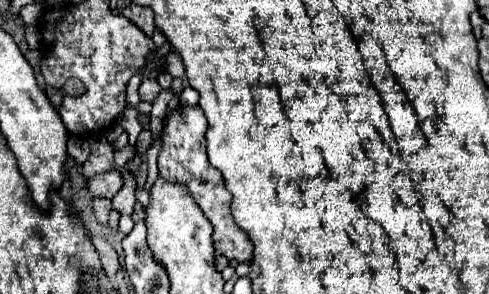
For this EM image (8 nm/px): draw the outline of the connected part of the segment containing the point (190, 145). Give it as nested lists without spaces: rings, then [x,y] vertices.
[[[178,106],[178,110],[168,116],[164,120],[164,132],[162,132],[162,148],[160,148],[160,156],[158,156],[158,170],[162,176],[166,176],[166,180],[174,180],[174,182],[184,182],[190,196],[196,200],[196,204],[200,206],[200,210],[204,212],[204,216],[210,220],[214,232],[212,232],[212,240],[214,240],[214,250],[216,254],[226,256],[228,260],[236,260],[240,262],[248,262],[250,260],[250,240],[246,240],[246,234],[234,224],[234,218],[230,214],[230,202],[232,196],[228,194],[222,174],[208,162],[206,156],[206,116],[198,106]]]

